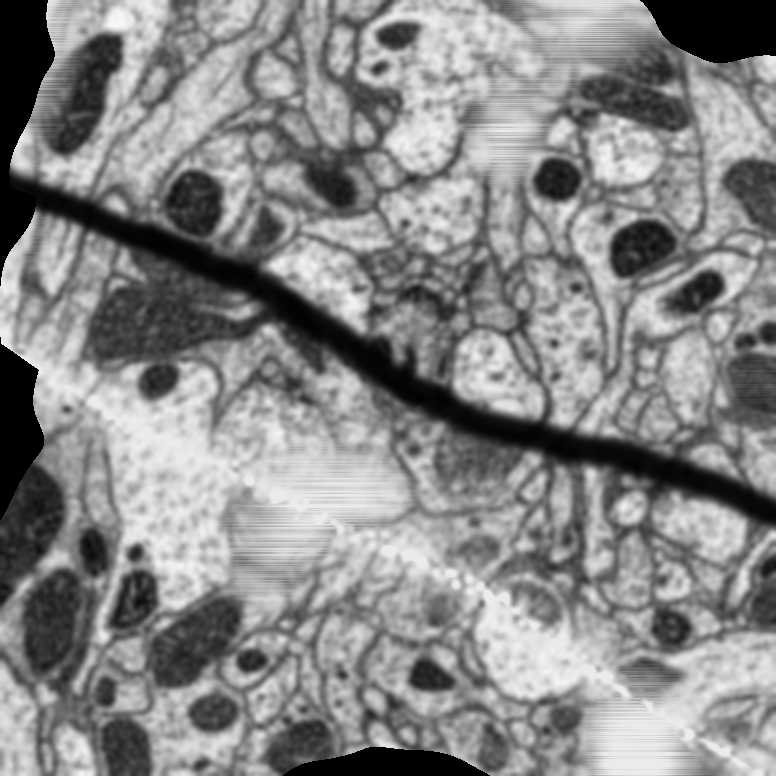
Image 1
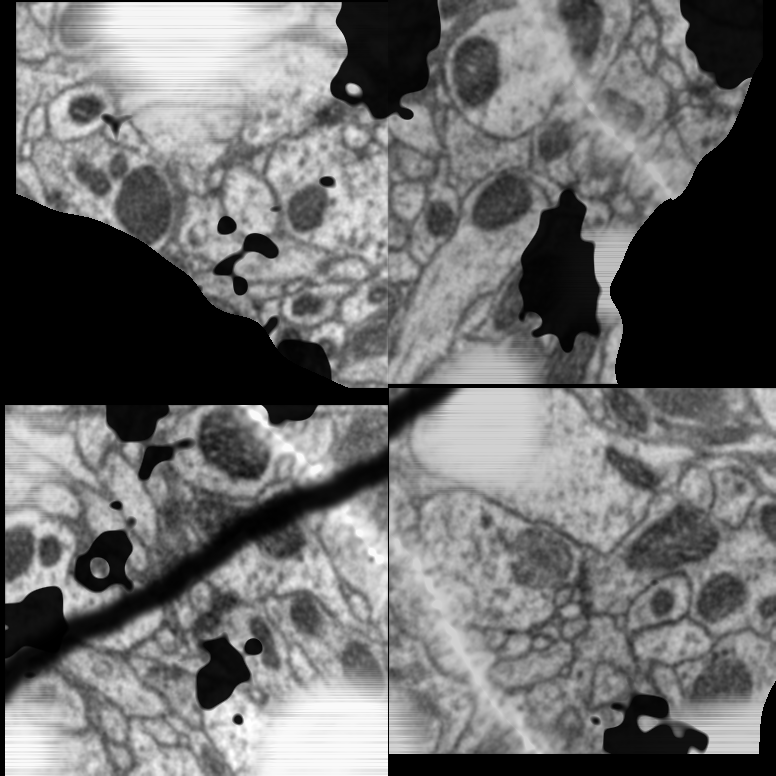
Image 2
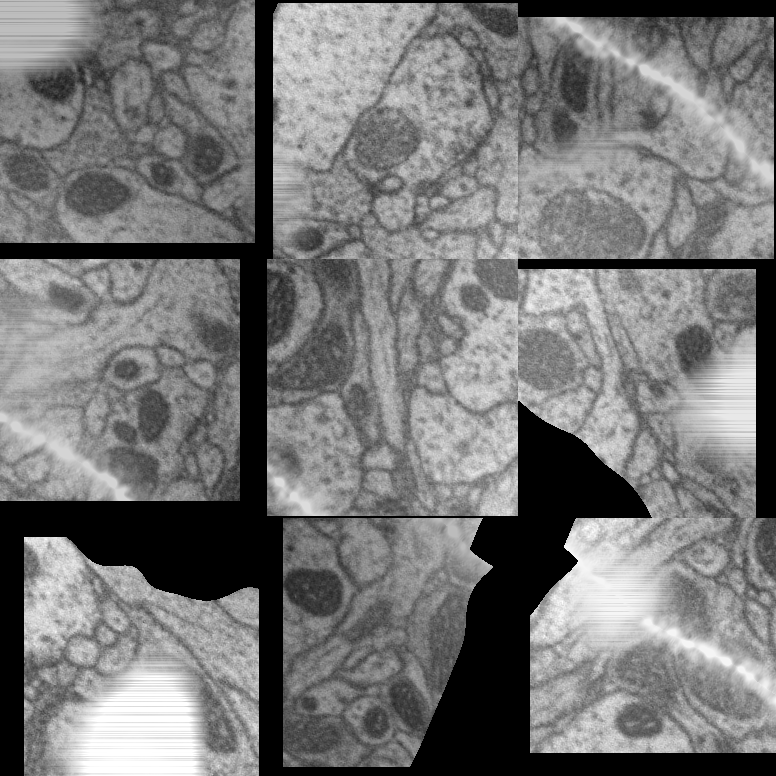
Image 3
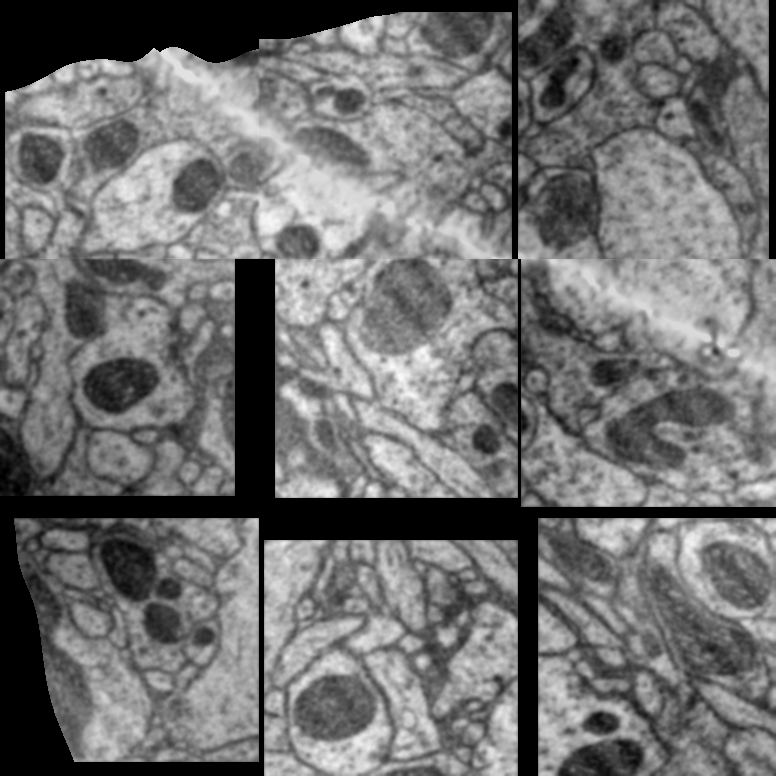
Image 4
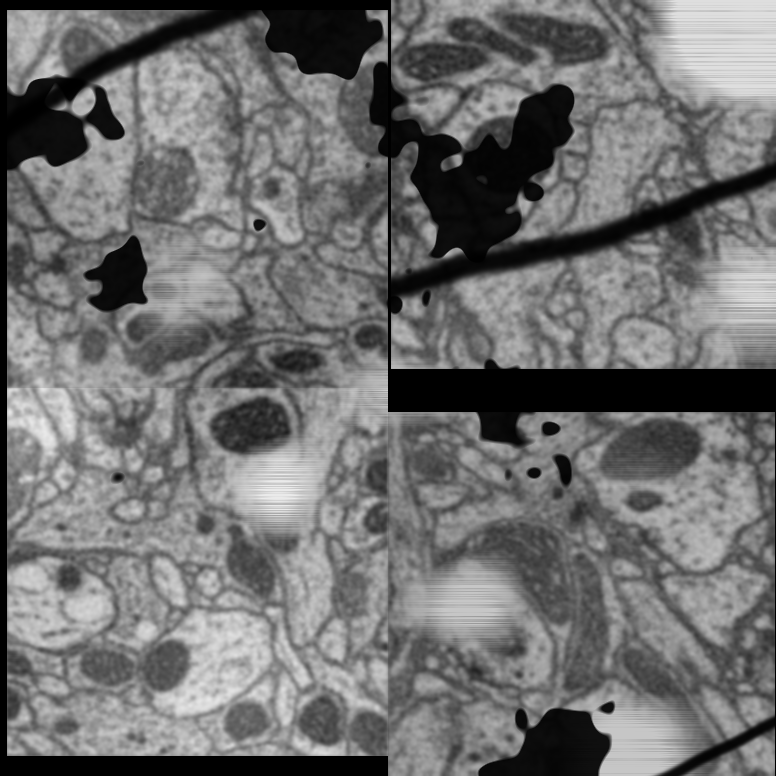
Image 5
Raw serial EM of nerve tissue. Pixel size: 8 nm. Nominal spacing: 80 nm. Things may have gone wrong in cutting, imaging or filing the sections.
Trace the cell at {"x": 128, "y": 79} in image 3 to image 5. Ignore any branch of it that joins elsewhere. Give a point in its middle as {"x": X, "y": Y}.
{"x": 167, "y": 575}

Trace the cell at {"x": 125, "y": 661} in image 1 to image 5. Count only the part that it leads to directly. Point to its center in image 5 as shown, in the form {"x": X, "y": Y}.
{"x": 55, "y": 287}

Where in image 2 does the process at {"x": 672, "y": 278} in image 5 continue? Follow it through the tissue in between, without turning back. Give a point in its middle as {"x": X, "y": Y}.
{"x": 203, "y": 232}

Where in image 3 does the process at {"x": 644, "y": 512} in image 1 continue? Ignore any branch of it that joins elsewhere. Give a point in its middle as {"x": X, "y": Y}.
{"x": 161, "y": 59}

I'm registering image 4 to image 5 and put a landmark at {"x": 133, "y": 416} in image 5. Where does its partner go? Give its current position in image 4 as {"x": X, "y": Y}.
{"x": 279, "y": 377}

